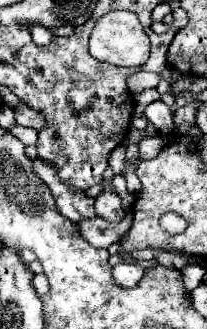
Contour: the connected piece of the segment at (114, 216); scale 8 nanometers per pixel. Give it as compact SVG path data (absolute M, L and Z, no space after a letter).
M107 182L109 188L107 192L103 192L101 196L95 198L95 212L99 218L103 220L109 220L109 222L121 222L125 212L123 212L123 206L121 206L121 198L119 194L113 190L111 182Z

